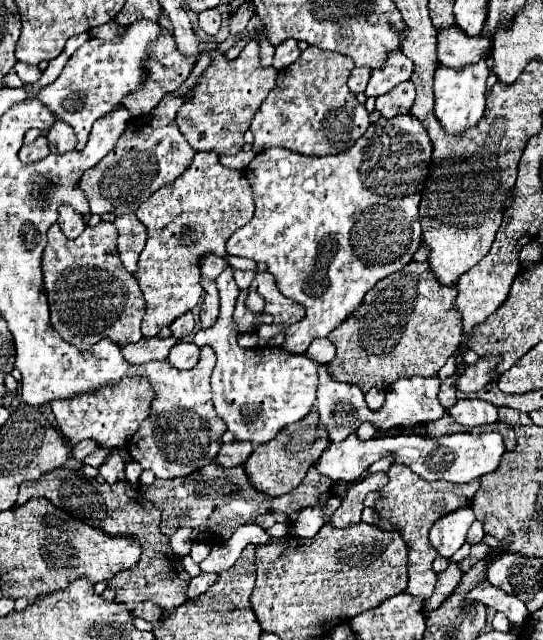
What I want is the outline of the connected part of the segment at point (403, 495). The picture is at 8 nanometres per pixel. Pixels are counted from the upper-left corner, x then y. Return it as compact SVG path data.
M393 464L389 468L389 482L379 492L381 500L375 504L375 510L379 516L383 516L383 524L377 524L381 530L397 530L401 532L401 538L407 542L407 570L409 570L409 586L407 594L429 598L435 588L437 574L433 572L433 560L437 558L435 548L429 542L429 530L435 520L443 518L449 512L455 512L457 508L465 508L471 504L475 492L479 490L479 480L471 480L467 484L453 484L453 482L425 482L423 478L415 476L411 468L405 464Z

